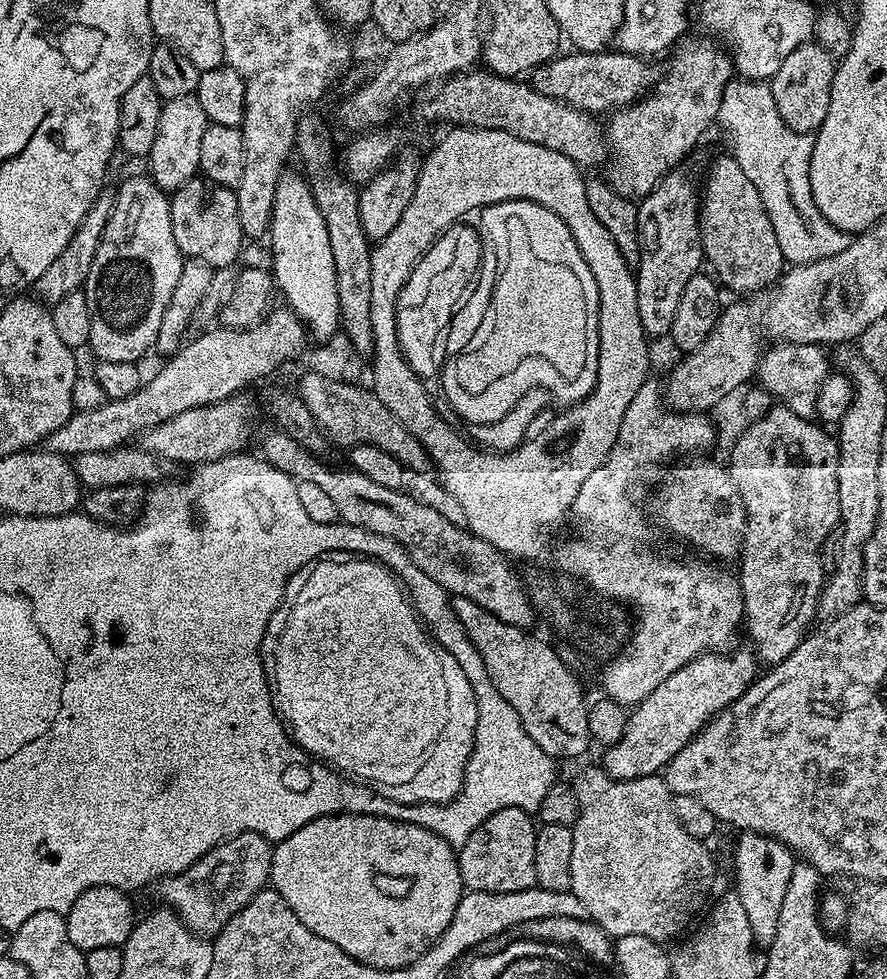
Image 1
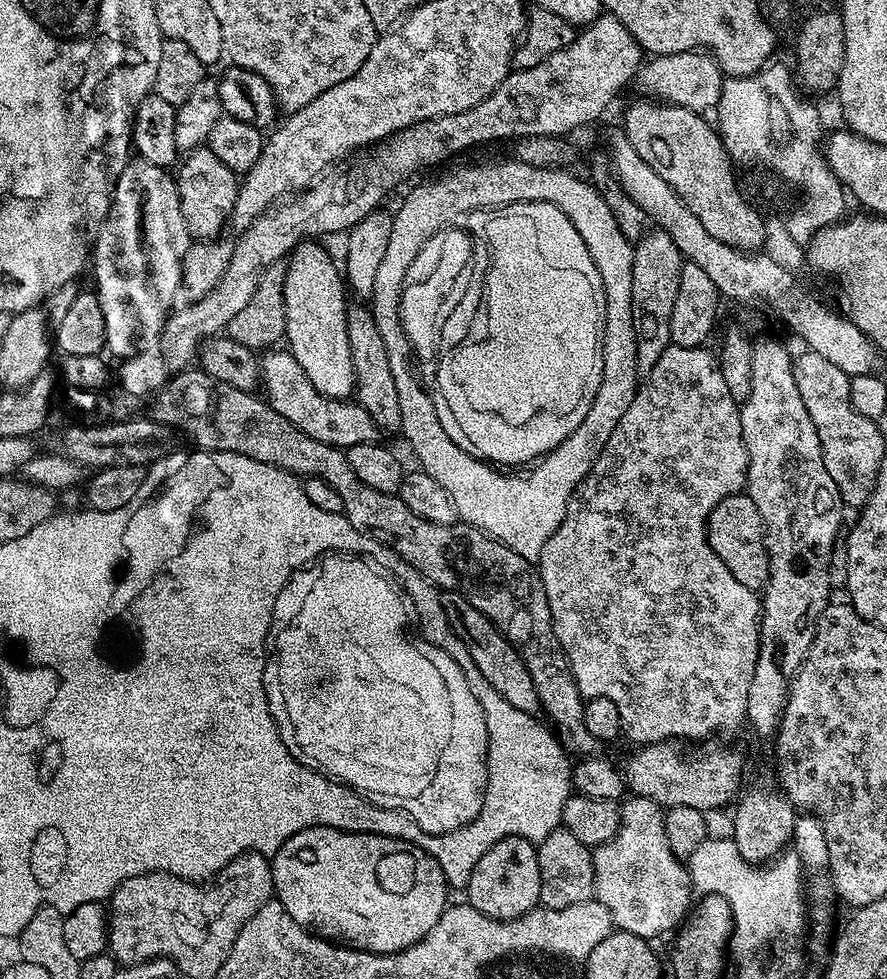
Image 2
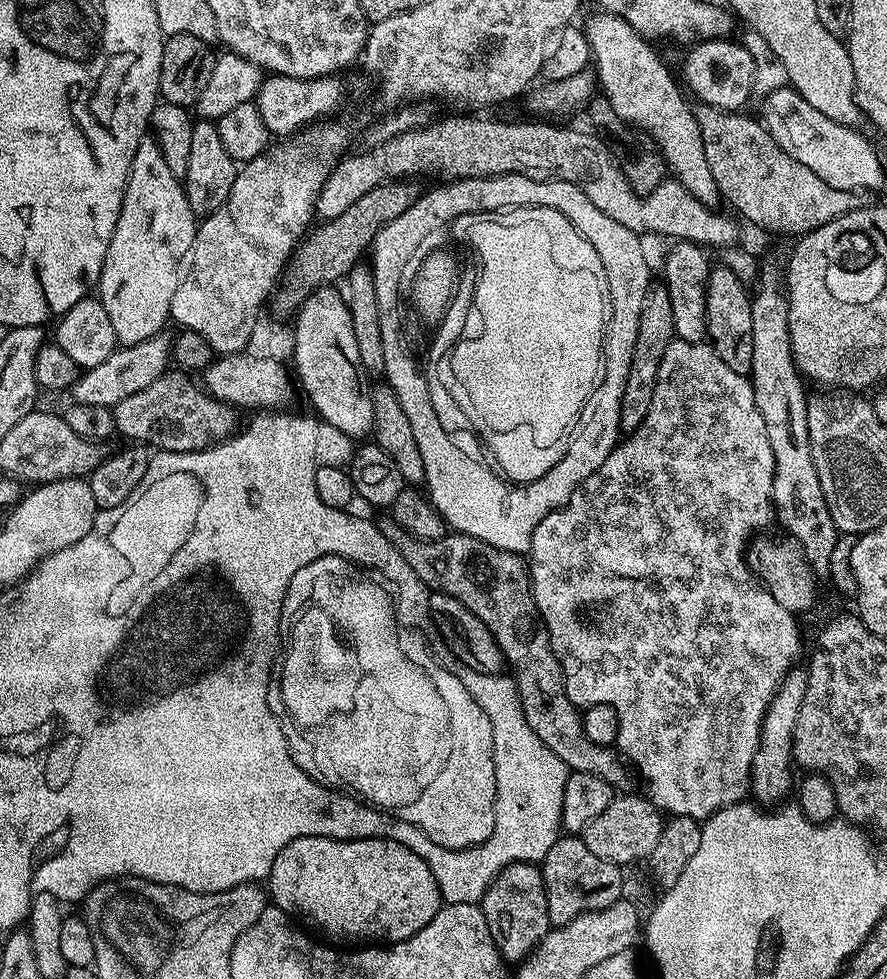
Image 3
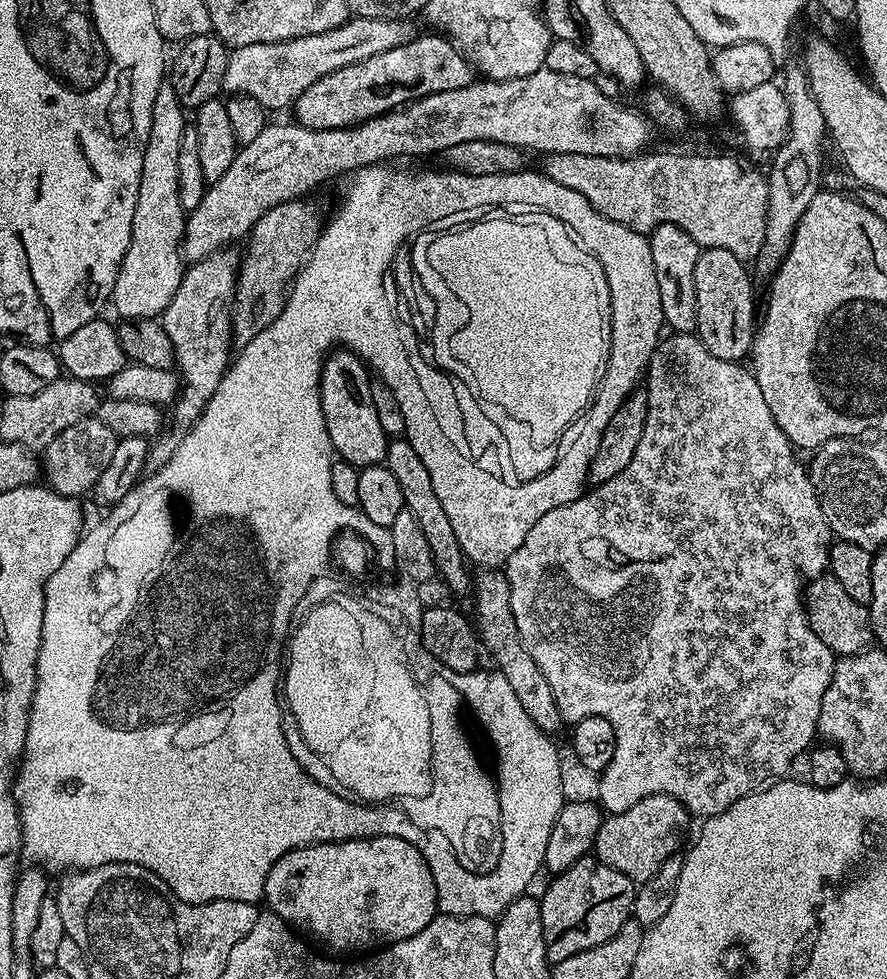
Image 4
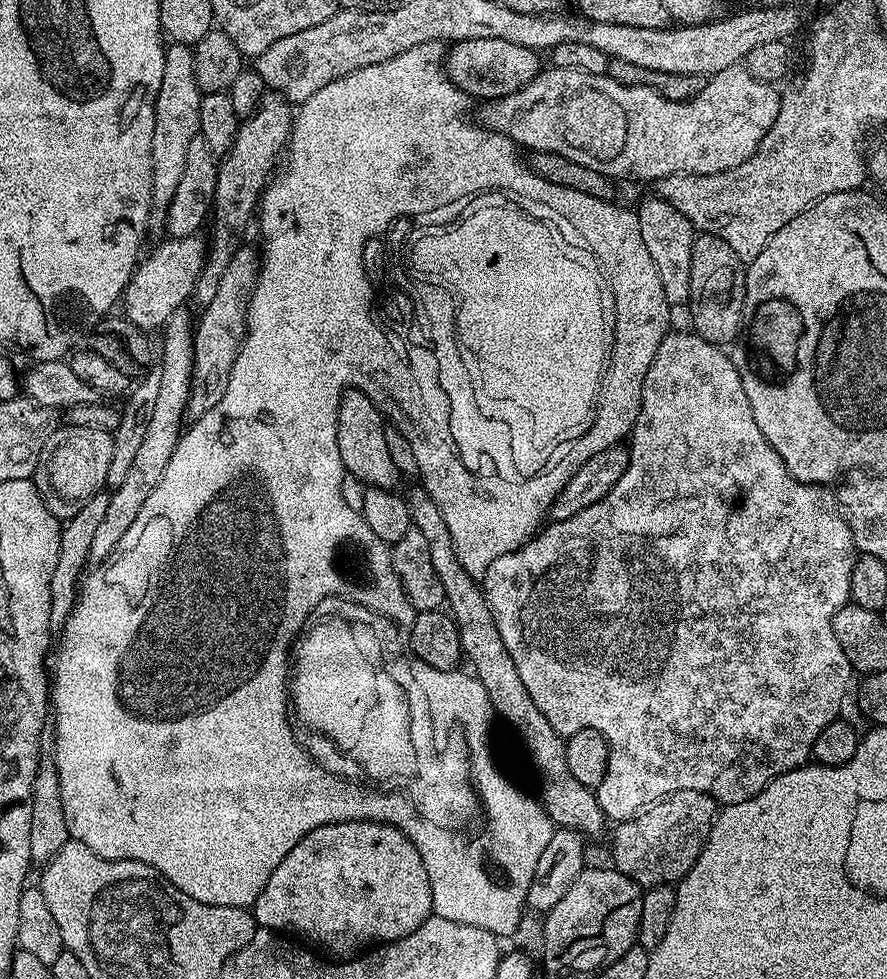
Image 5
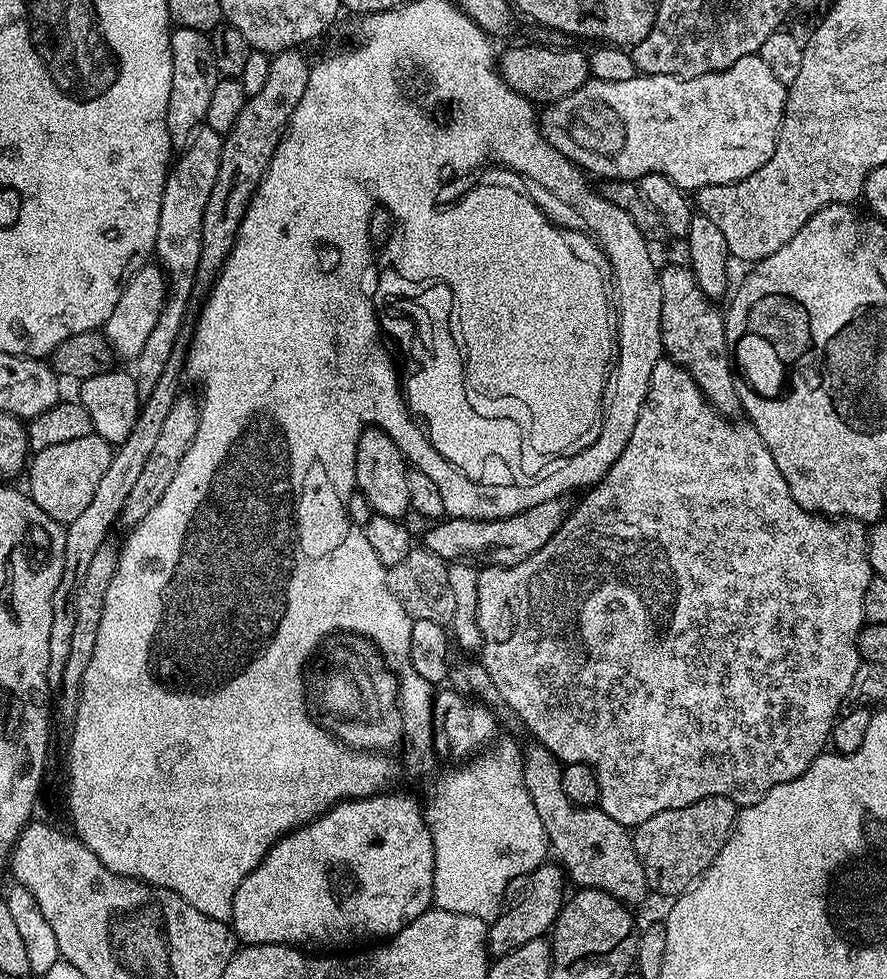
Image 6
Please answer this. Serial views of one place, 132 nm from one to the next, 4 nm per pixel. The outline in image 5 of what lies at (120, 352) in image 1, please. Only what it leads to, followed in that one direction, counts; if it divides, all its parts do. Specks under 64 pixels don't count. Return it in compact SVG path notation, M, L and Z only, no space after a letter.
M169 43L164 50L164 65L162 66L162 86L158 86L158 98L154 106L154 142L152 143L152 199L153 229L164 228L164 219L168 207L174 198L174 190L178 190L178 181L182 178L182 169L186 166L186 149L190 142L200 134L198 110L202 95L196 81L194 66L195 51L187 44Z

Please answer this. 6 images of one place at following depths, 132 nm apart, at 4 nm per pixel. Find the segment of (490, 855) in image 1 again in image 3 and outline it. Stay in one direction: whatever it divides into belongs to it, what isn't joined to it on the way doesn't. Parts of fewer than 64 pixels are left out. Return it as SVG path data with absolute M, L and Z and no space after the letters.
M512 864L500 872L482 901L486 926L494 938L500 959L523 962L536 951L550 931L543 871L536 864Z

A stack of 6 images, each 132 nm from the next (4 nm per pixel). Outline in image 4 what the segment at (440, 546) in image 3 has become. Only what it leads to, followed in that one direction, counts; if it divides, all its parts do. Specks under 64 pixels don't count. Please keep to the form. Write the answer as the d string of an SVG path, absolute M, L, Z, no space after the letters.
M480 570L475 573L474 587L471 589L472 604L476 607L474 627L483 651L492 655L498 671L510 682L514 694L518 694L518 702L522 702L522 710L530 714L530 722L541 728L543 732L556 734L562 727L560 711L554 702L554 694L550 690L550 682L546 682L546 674L530 658L522 638L518 634L518 626L514 622L514 614L510 610L510 586L500 570Z

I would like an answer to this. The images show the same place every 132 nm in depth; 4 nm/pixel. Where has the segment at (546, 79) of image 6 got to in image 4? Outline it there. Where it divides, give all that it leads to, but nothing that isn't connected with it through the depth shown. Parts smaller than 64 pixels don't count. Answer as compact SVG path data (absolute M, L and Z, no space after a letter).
M413 35L410 42L394 50L386 50L386 54L374 54L374 58L354 62L354 66L342 66L342 70L334 70L334 74L326 74L326 78L318 78L314 86L310 86L297 98L294 105L295 123L314 130L350 128L361 124L363 120L372 120L375 116L383 116L386 112L410 104L414 100L420 100L423 96L438 94L442 90L458 90L462 86L473 84L474 69L471 62L456 49L455 44L447 36L431 35Z

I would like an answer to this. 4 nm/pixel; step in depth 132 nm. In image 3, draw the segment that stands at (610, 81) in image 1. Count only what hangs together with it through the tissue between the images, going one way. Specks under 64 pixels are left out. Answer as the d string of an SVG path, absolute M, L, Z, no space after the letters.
M732 38L701 39L689 47L693 48L689 50L688 57L684 60L683 87L693 97L696 95L695 99L699 103L709 104L711 108L720 108L724 112L743 109L745 107L743 104L754 96L756 86L758 60L756 64L751 50L735 44L734 41Z

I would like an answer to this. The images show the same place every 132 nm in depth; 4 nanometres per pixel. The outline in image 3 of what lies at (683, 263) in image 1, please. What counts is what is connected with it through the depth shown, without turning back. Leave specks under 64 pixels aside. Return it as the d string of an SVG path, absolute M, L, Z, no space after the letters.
M662 286L651 289L642 306L642 319L638 322L638 339L634 342L634 359L630 361L630 374L626 377L626 390L622 394L620 426L625 433L642 424L642 418L650 411L650 398L654 398L654 382L658 378L658 366L662 366L662 354L676 335L674 313L670 311L670 294Z

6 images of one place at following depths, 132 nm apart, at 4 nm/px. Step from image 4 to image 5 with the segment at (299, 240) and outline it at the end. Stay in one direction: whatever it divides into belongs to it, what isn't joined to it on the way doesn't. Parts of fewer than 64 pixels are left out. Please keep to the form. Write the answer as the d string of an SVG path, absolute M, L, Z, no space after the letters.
M248 246L239 248L234 254L234 258L230 258L230 266L226 266L226 274L222 274L222 282L218 282L218 291L214 294L213 301L203 307L202 312L204 314L195 323L192 333L192 385L190 386L190 394L188 395L188 410L186 413L189 421L195 422L201 420L210 410L214 410L214 406L218 406L218 402L222 402L222 394L226 394L226 382L230 382L230 370L234 370L234 362L238 358L238 350L242 346L244 335L248 332L248 303L252 297L252 291L256 289L256 277L259 273L261 263L262 260L258 255L257 249L255 252L254 249L248 248Z

